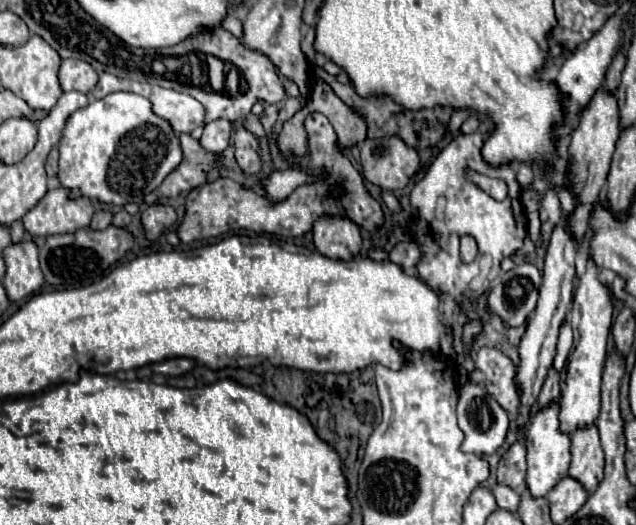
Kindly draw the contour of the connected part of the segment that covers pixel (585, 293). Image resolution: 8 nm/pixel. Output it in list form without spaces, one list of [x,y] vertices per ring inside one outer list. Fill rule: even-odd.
[[[589,260],[585,276],[579,278],[579,286],[573,300],[573,312],[569,314],[569,322],[575,334],[573,348],[565,362],[565,374],[561,380],[561,430],[571,434],[579,426],[589,426],[597,420],[599,402],[601,402],[601,374],[607,354],[607,340],[611,328],[611,294],[597,278],[599,268]]]

